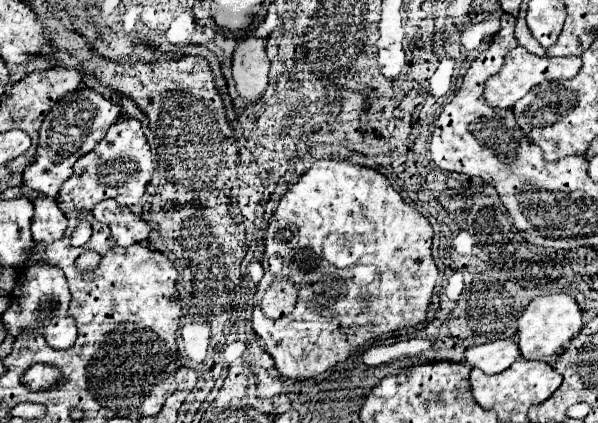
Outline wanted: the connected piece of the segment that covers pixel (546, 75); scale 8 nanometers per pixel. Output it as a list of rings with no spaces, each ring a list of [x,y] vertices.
[[[518,46],[518,48],[510,50],[506,54],[502,70],[486,80],[484,100],[492,108],[512,108],[516,104],[516,100],[526,96],[530,92],[530,88],[534,88],[536,84],[540,84],[544,80],[572,78],[572,76],[578,74],[580,66],[582,66],[582,58],[576,58],[576,56],[568,56],[568,58],[540,58],[536,54],[530,54],[526,48]]]

